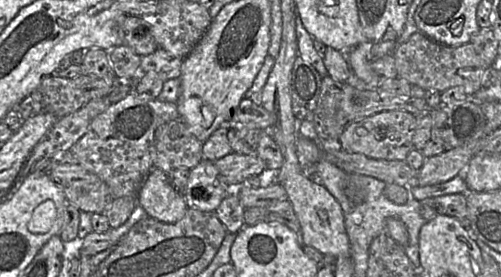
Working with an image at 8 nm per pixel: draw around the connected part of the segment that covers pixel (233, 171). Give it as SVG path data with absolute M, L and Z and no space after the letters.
M230 153L214 164L227 185L242 184L248 177L260 175L266 170L265 162L258 155Z

